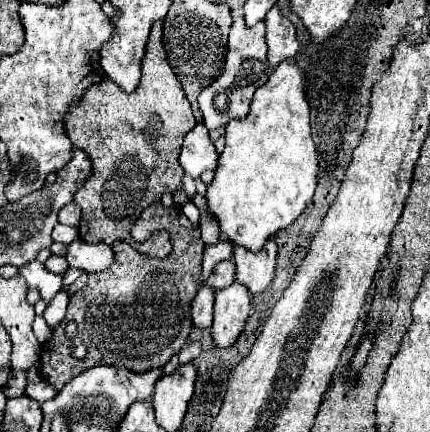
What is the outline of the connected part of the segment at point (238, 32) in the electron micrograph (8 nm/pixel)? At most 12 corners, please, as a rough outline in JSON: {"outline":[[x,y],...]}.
{"outline":[[266,24],[230,28],[224,70],[198,96],[208,130],[250,110],[268,80]]}

